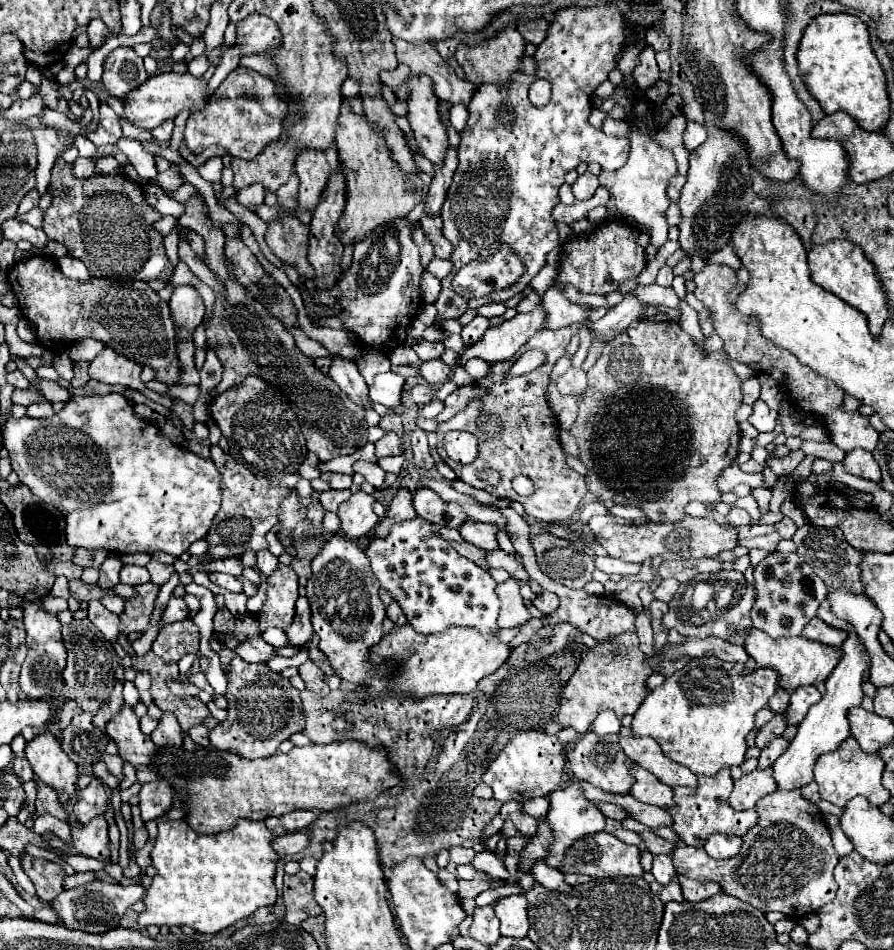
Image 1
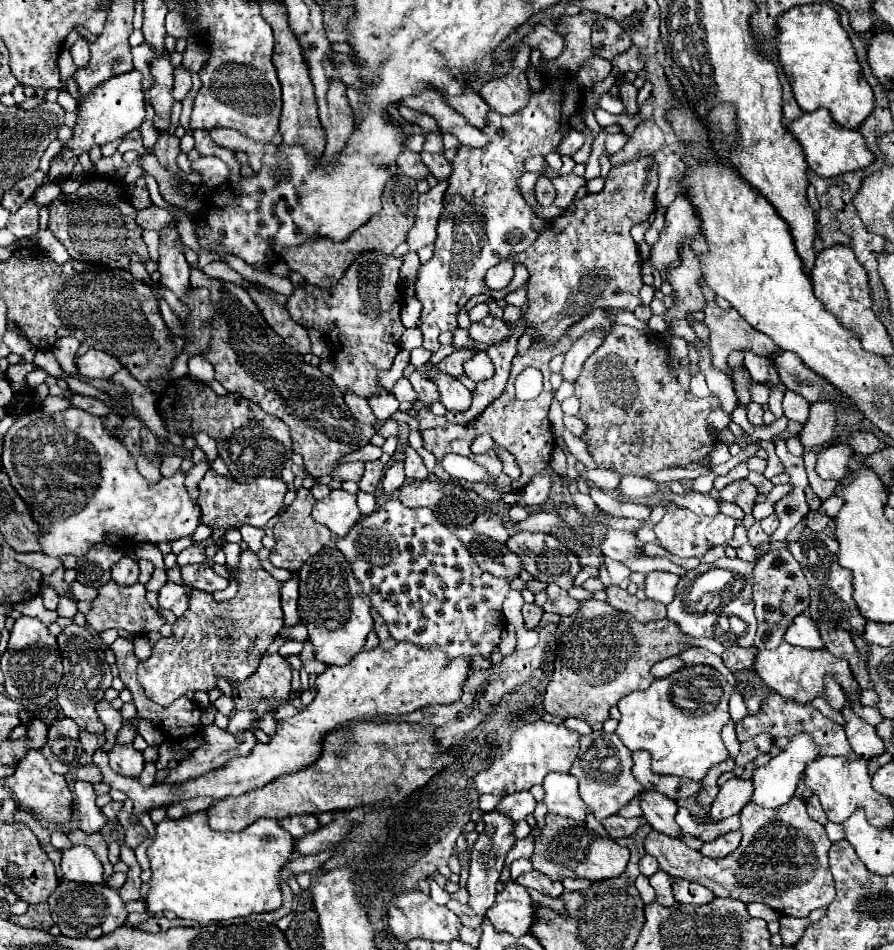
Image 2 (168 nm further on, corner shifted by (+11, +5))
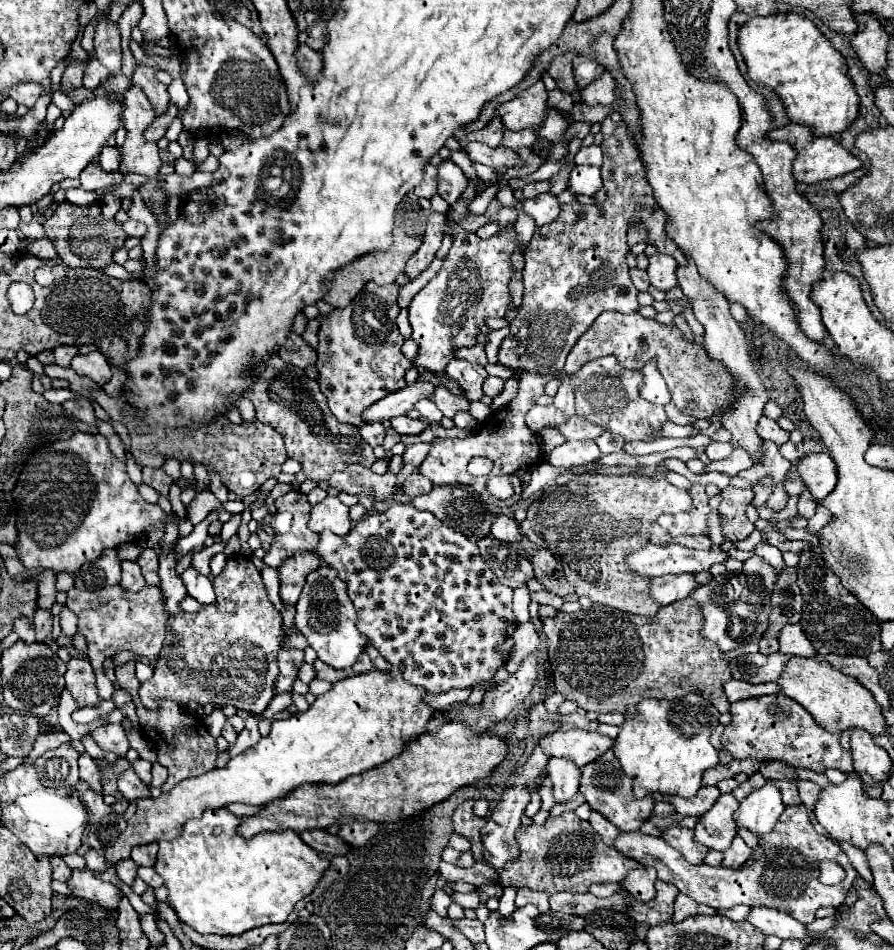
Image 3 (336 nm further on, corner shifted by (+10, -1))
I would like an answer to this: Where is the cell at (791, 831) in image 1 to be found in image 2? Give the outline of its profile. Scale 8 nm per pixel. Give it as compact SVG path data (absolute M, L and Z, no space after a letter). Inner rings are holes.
M794 796L776 810L766 810L750 802L744 806L740 818L744 838L726 858L706 858L688 848L682 840L654 830L644 838L644 850L652 854L658 860L660 870L672 878L702 884L718 898L736 898L744 904L764 902L786 916L804 918L812 910L828 906L834 900L836 888L828 864L832 842L828 840L824 826L808 816L804 800Z

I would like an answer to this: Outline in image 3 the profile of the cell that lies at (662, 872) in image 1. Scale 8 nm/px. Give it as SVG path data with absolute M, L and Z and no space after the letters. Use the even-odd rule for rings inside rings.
M645 866L639 870L631 870L629 878L625 878L623 886L641 902L649 902L651 898L655 898L655 884L657 880L657 870L653 866Z

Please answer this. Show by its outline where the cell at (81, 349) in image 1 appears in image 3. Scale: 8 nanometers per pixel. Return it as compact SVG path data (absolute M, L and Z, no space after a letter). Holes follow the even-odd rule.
M57 346L57 350L53 350L53 354L55 354L55 364L57 366L69 368L69 362L77 354L77 348L75 346Z

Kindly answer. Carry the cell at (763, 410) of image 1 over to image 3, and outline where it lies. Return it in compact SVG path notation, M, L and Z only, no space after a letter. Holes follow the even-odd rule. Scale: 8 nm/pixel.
M763 416L763 418L759 420L759 424L757 424L757 434L759 434L763 440L773 440L773 442L777 442L777 444L785 444L790 436L789 432L781 430L781 428L777 426L775 420L765 418L765 416Z

